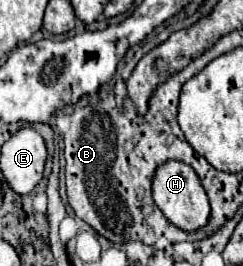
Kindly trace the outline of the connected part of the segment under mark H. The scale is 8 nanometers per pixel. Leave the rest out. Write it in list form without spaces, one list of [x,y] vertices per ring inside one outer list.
[[[168,160],[164,164],[160,164],[156,168],[154,174],[154,184],[152,184],[152,196],[156,206],[164,212],[164,216],[178,228],[182,230],[198,230],[208,222],[210,216],[210,204],[206,198],[204,188],[200,186],[200,180],[196,178],[196,172],[184,164],[184,162],[176,162],[176,160]]]

